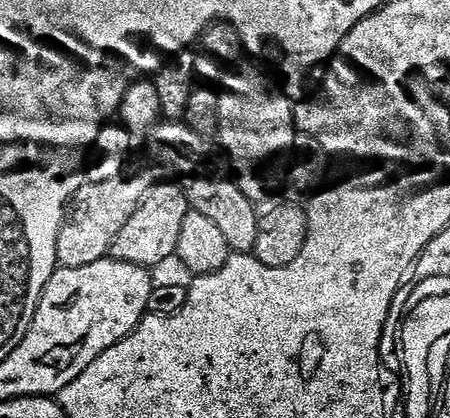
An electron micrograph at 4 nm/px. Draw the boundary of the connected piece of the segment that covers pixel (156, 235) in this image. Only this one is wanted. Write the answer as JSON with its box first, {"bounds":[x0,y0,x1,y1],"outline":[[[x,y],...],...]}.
{"bounds":[111,183,190,271],"outline":[[[175,183],[167,184],[153,184],[152,190],[148,192],[146,199],[138,207],[138,211],[134,211],[134,216],[126,222],[126,227],[122,227],[122,232],[114,238],[111,260],[134,263],[152,271],[155,270],[155,265],[168,260],[171,262],[175,258],[182,223],[190,212],[190,206],[186,195]]]}

